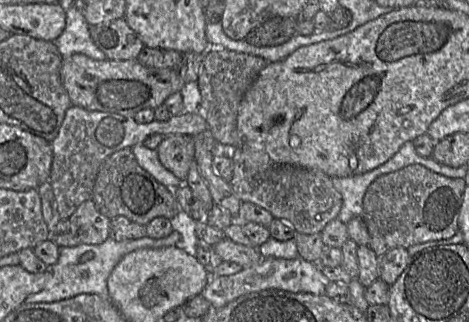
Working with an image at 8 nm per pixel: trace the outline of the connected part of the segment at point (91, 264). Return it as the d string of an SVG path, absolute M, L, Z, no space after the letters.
M173 230L170 235L160 239L145 236L140 239L117 241L109 237L103 243L97 245L80 243L74 247L60 247L58 261L49 267L52 274L51 279L47 282L43 290L29 295L24 302L51 303L84 293L108 297L108 276L126 254L142 248L162 248L169 246L181 247L181 235L177 231Z

